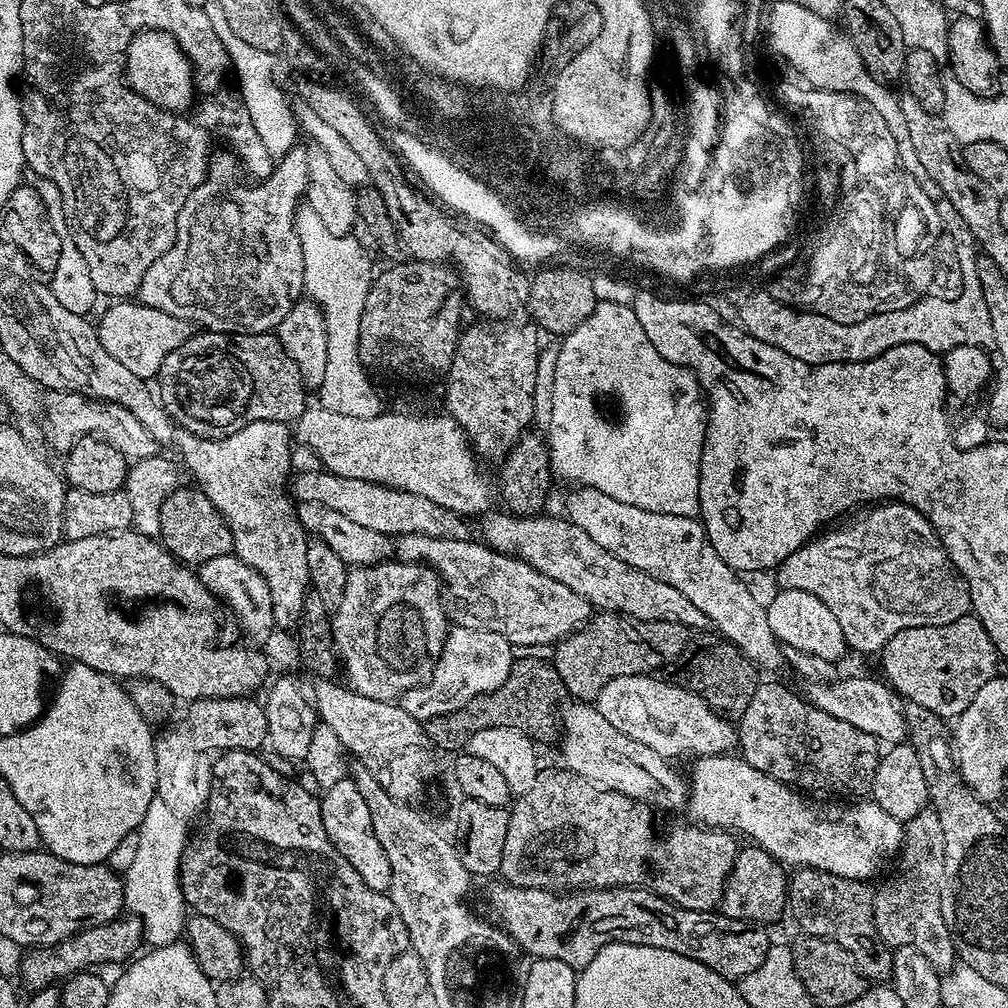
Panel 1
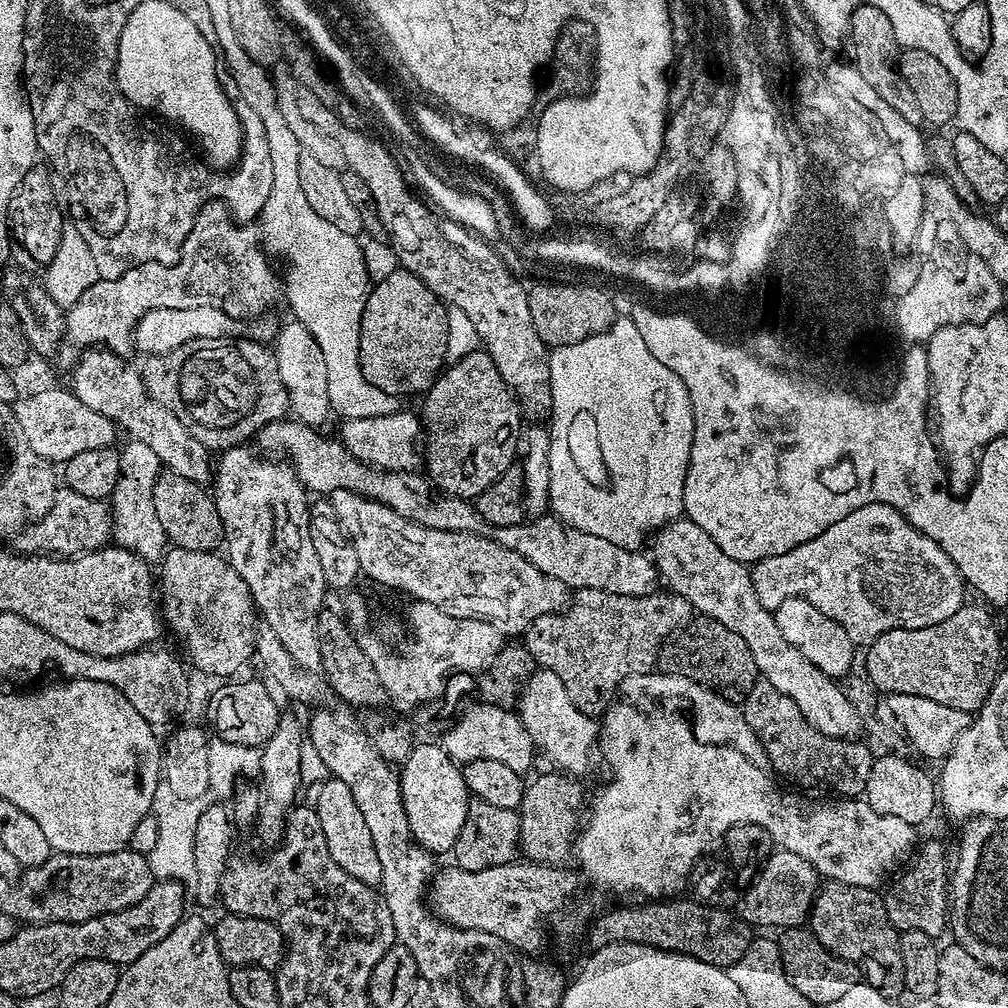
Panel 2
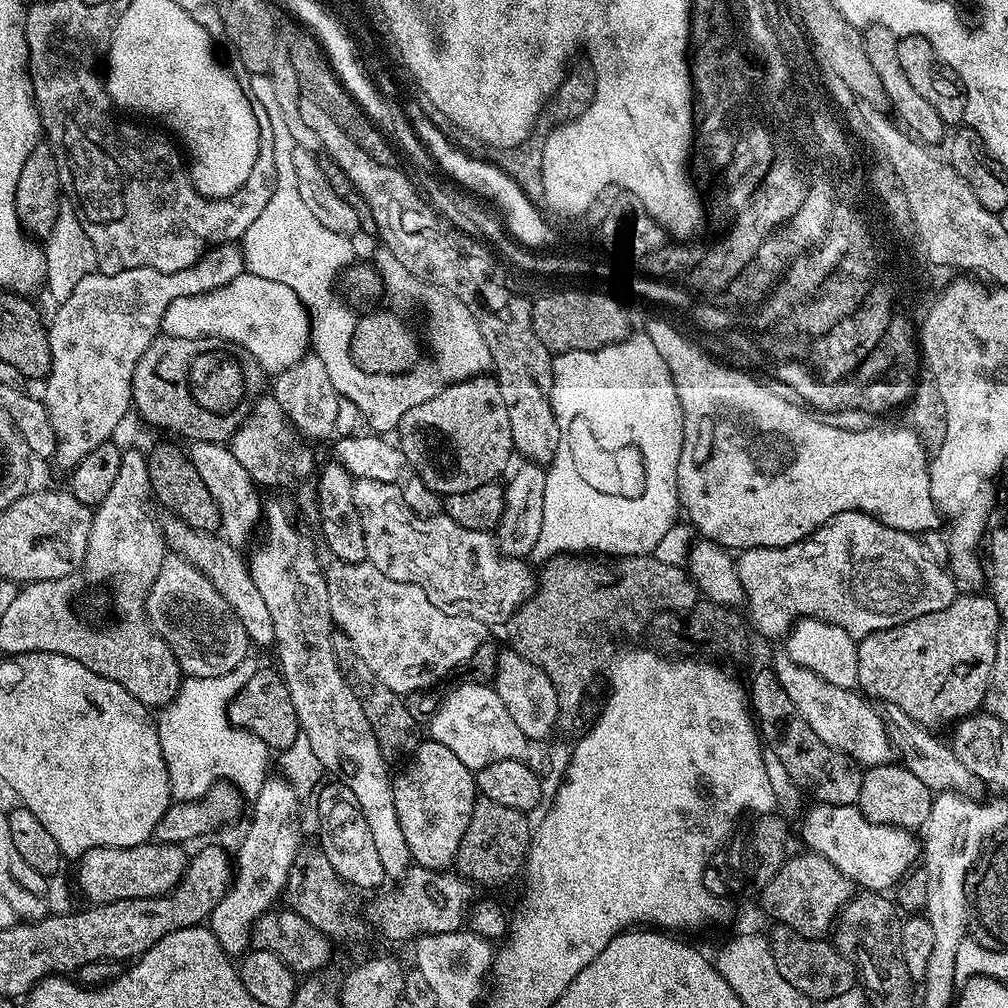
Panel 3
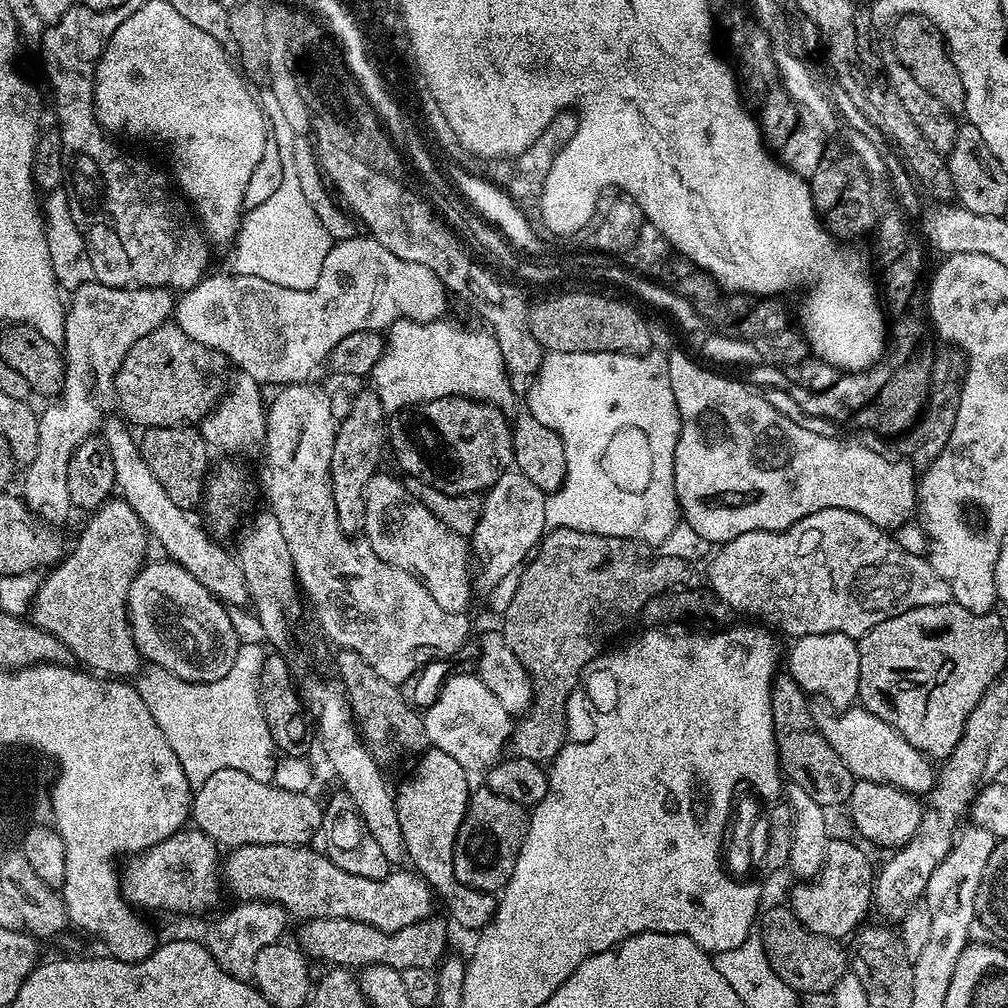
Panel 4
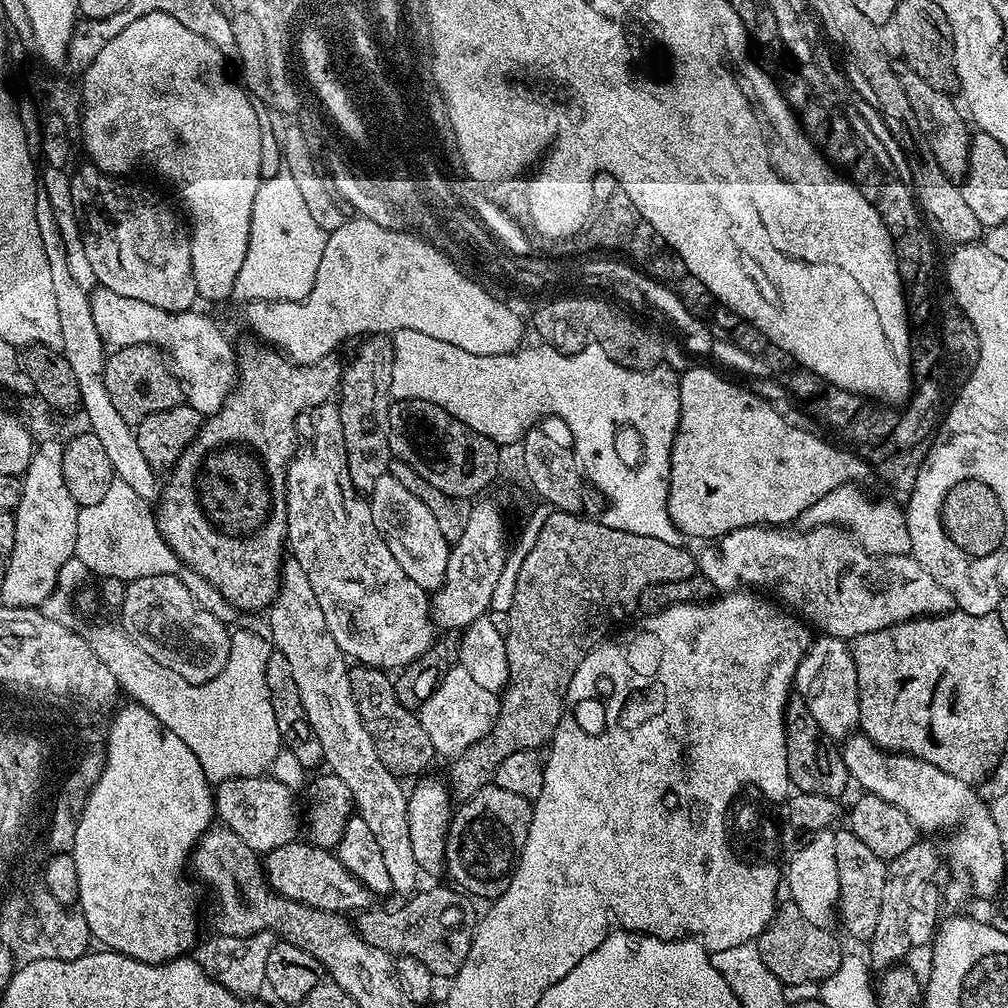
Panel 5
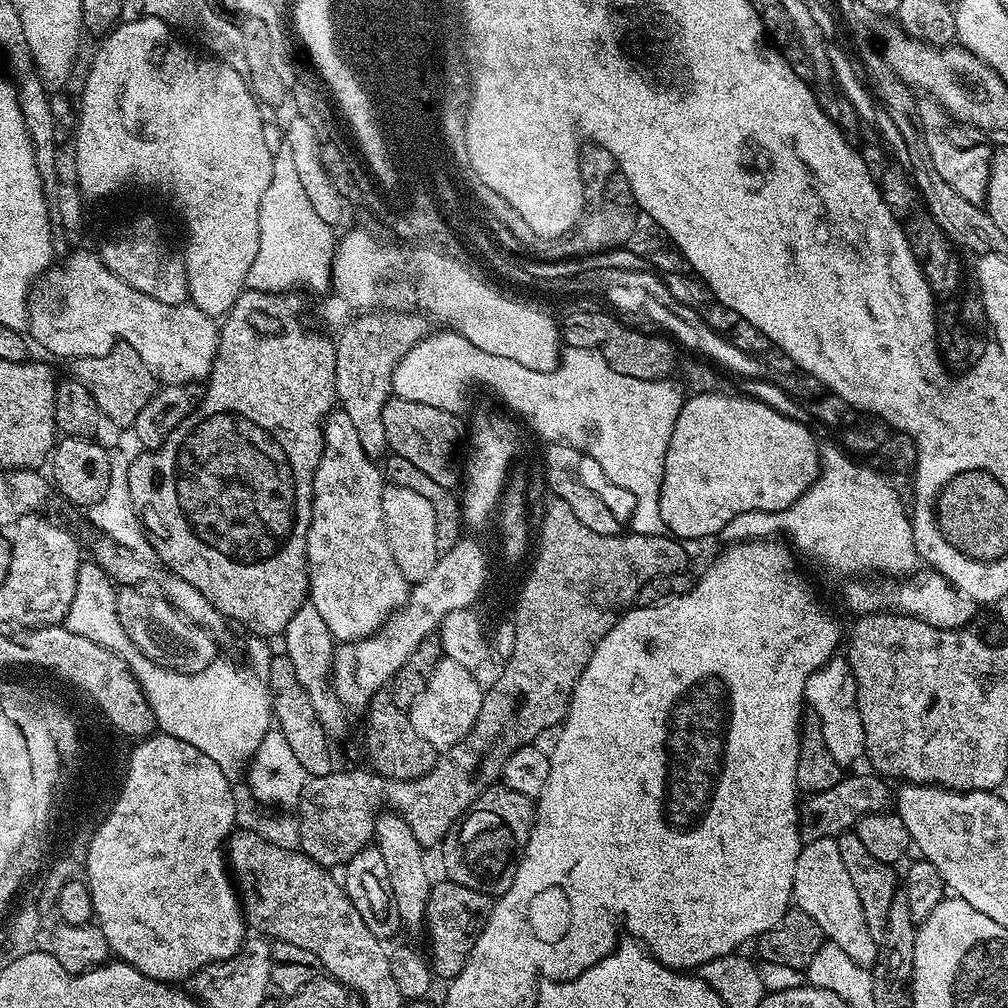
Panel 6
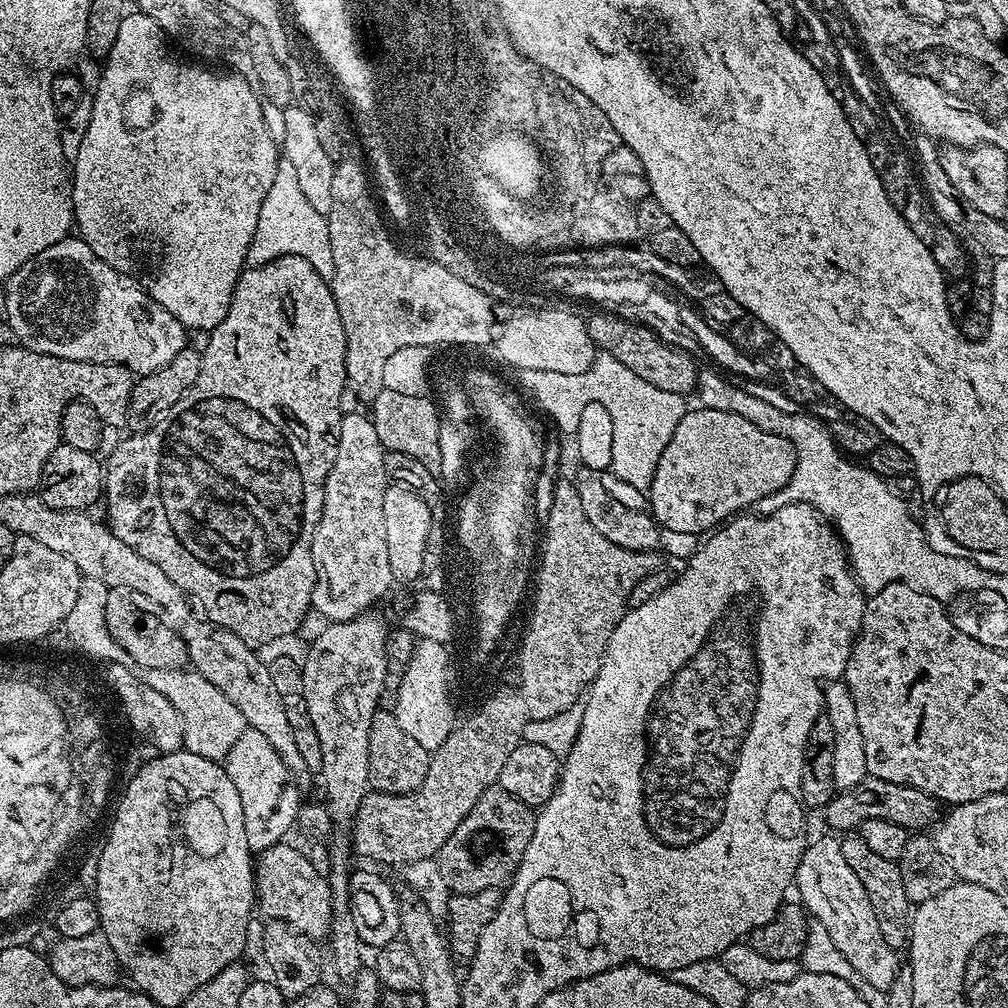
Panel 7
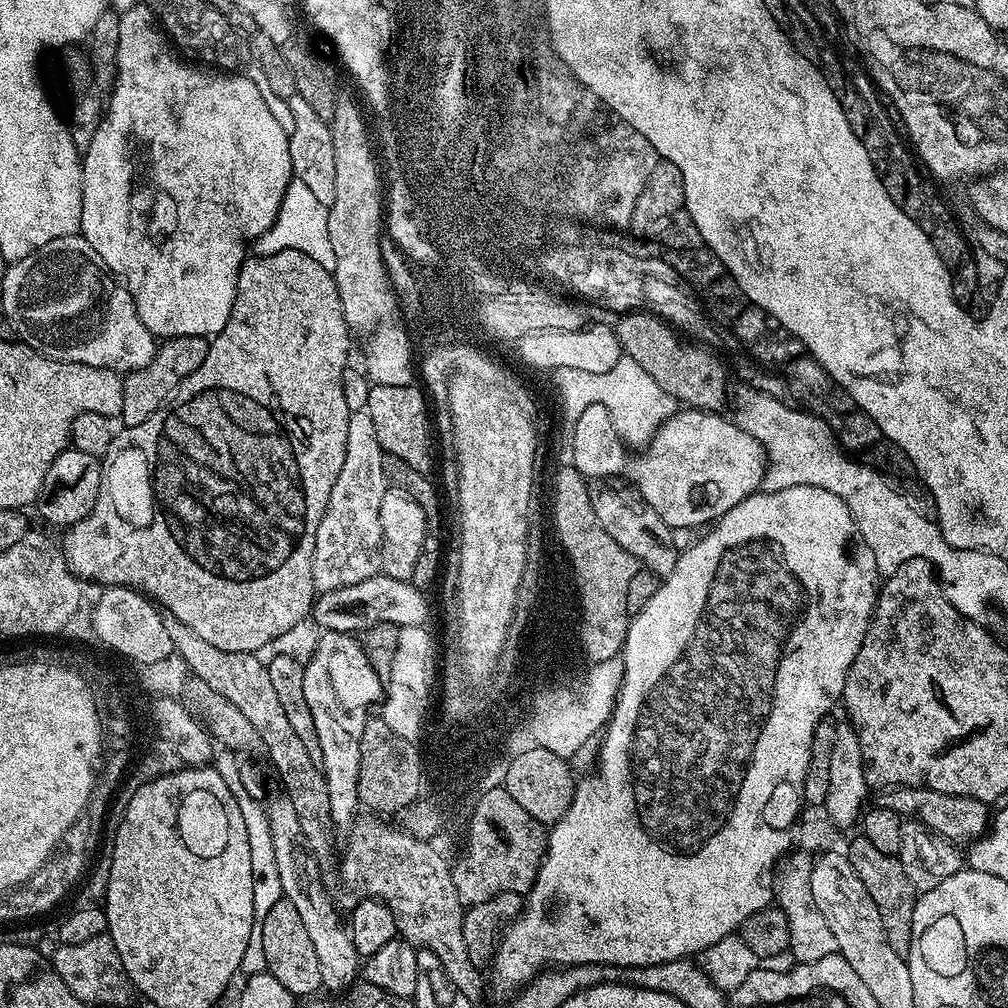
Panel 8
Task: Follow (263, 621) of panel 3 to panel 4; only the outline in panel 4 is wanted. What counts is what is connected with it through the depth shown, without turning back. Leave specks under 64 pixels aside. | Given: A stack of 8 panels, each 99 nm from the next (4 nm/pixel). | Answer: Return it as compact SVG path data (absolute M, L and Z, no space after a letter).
M105 419L102 424L102 438L110 450L110 458L114 461L114 478L119 495L138 514L138 518L144 524L148 534L165 548L167 557L175 563L181 564L202 586L212 592L218 600L225 605L234 607L245 607L249 603L248 583L246 574L242 574L242 566L239 559L236 559L209 531L199 528L191 520L189 513L183 508L174 506L170 494L162 490L162 482L154 478L154 470L146 466L146 458L142 458L137 437L132 437L133 429L123 419Z

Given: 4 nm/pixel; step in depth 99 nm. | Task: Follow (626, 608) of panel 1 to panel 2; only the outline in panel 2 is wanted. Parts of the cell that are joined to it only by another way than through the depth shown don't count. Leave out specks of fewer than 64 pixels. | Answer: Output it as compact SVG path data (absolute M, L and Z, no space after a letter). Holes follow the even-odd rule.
M295 418L271 420L261 428L258 441L268 454L285 452L287 463L296 469L296 476L309 493L331 494L339 488L348 488L394 509L402 518L413 520L416 524L430 530L450 530L451 532L483 533L486 525L484 519L476 512L472 500L463 500L435 487L427 475L415 472L386 472L383 468L372 468L354 458L339 439L323 436L311 424L302 424ZM552 514L529 519L523 524L497 528L494 538L502 546L522 554L522 558L526 558L526 562L530 562L530 566L538 566L538 570L542 570L542 574L550 574L554 578L558 578L558 582L565 584L569 590L589 588L623 596L649 596L658 588L658 573L651 555L640 550L631 552L622 546L614 546L614 542L606 542L606 538L598 538L598 534L586 534L586 530L571 528Z

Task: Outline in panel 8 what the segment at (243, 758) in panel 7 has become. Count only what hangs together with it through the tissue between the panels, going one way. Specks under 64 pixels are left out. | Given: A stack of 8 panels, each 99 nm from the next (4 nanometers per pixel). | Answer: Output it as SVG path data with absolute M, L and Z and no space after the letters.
M223 749L219 751L214 758L214 767L216 772L220 773L226 786L230 786L231 794L238 802L240 820L246 825L247 846L248 846L248 871L252 877L253 883L253 903L254 916L260 916L260 926L263 927L263 920L274 904L283 897L282 884L276 863L274 845L272 843L272 832L270 832L269 819L266 814L265 805L250 792L256 784L256 778L253 774L253 768L244 764L243 760L235 751Z

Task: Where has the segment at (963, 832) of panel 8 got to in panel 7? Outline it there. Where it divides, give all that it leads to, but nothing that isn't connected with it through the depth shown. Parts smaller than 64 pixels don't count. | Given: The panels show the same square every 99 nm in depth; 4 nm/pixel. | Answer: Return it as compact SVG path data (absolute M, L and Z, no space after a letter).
M865 776L865 778L852 788L839 791L824 809L827 822L834 828L833 831L847 833L859 829L862 822L870 818L881 819L886 822L907 828L910 832L921 831L926 824L933 825L940 814L940 802L934 797L918 790L917 787L905 784L886 782L882 778Z

